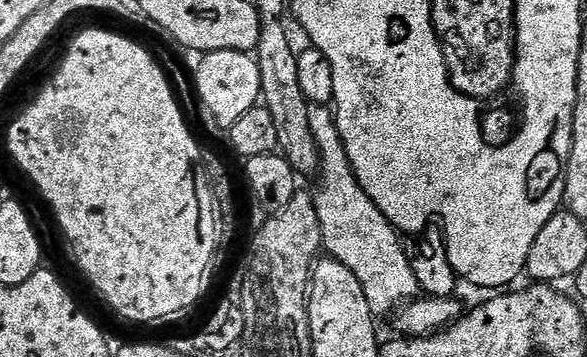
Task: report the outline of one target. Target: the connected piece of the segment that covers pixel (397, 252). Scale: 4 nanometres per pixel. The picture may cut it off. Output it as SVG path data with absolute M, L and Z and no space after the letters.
M312 105L309 128L313 130L313 140L317 140L319 149L319 183L313 186L313 193L317 220L321 220L323 250L345 264L353 276L357 276L361 289L365 291L365 300L369 300L369 308L376 316L394 315L400 306L414 302L421 294L409 260L406 259L404 239L381 212L381 208L377 208L377 204L365 196L365 188L357 184L357 176L349 164L334 113L328 107Z

